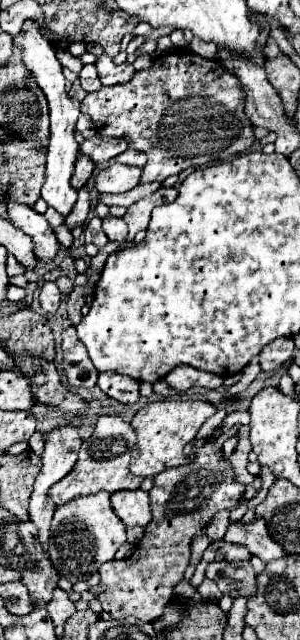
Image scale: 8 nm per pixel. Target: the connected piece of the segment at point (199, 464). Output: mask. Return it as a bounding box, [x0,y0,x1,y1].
[99,441,245,623]

